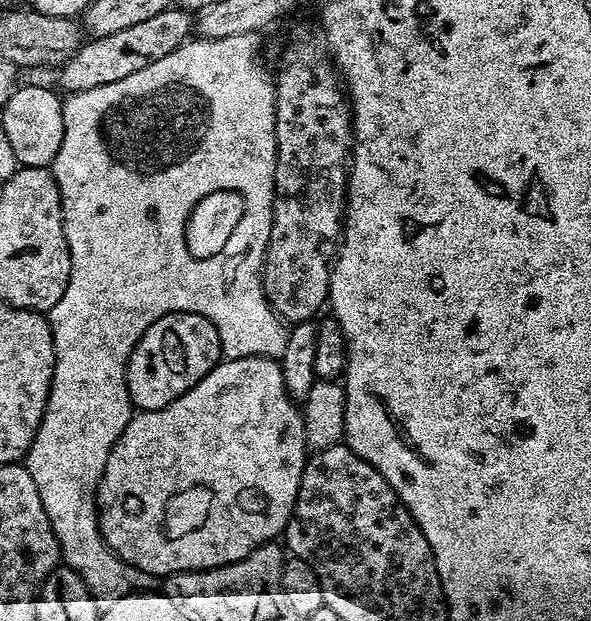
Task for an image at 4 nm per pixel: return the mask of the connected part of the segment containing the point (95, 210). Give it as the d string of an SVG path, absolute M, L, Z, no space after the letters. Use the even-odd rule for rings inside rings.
M257 34L253 35L237 35L236 37L220 37L219 39L204 39L201 37L191 38L189 41L176 48L172 53L168 53L168 57L160 57L160 61L152 61L152 65L144 65L144 69L136 69L136 73L130 74L129 77L122 78L121 81L112 81L112 85L100 85L96 89L88 89L87 91L76 91L65 96L62 112L64 113L64 141L60 147L60 153L56 153L52 170L54 179L58 182L58 188L62 194L62 220L64 221L64 229L66 230L66 240L68 241L68 249L70 250L70 260L72 261L72 269L70 270L70 280L68 281L68 289L64 289L64 297L60 297L60 301L56 301L56 305L48 313L50 320L50 328L54 334L54 376L52 377L52 385L48 393L48 401L44 409L44 417L42 424L38 427L36 437L32 441L32 445L26 451L26 458L24 466L28 469L28 473L32 473L32 481L36 481L36 489L40 493L40 501L44 501L44 513L48 513L48 521L52 525L52 533L56 533L58 538L58 550L60 552L60 559L63 564L79 575L81 579L88 585L90 592L95 597L103 597L102 595L110 595L109 597L117 597L120 595L128 595L134 592L150 593L155 590L154 587L159 586L159 576L149 575L143 571L136 570L132 565L127 563L114 554L114 550L104 541L102 531L98 527L98 505L96 496L98 493L98 486L102 480L104 469L108 465L108 453L112 453L112 445L116 445L116 441L120 437L120 433L124 433L124 429L128 425L130 416L132 414L132 404L130 402L130 394L128 393L128 385L126 384L126 366L132 357L132 349L136 349L136 345L140 341L140 337L144 337L144 333L156 321L160 321L160 317L165 315L172 315L175 311L187 311L188 313L196 313L203 315L213 327L217 329L217 335L221 339L222 353L225 358L239 359L240 357L264 356L266 358L280 359L284 353L284 348L287 344L287 326L283 320L278 318L278 315L271 310L267 301L266 294L263 291L262 285L262 263L266 259L266 247L270 243L270 234L272 233L272 221L274 220L274 170L276 169L276 153L278 146L276 145L276 137L274 136L274 88L275 84L266 76L264 68L258 64L258 39ZM234 199L256 199L260 201L260 213L256 213L258 219L246 219L252 223L240 223L240 229L244 233L244 241L246 245L232 245L232 255L230 259L216 259L216 257L200 257L198 255L198 243L196 239L200 239L200 219L216 219L218 211L230 211L234 209Z

